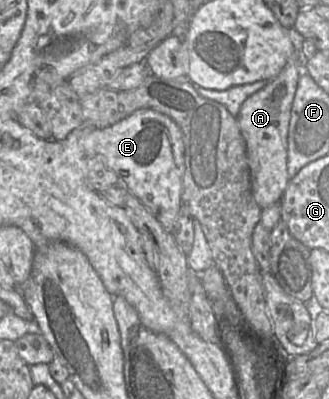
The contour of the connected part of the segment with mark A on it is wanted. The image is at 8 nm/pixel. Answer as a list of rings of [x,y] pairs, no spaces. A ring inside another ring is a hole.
[[[293,27],[289,32],[293,51],[288,63],[275,78],[267,82],[264,88],[243,102],[236,117],[246,143],[252,194],[262,209],[280,202],[290,180],[287,174],[287,135],[298,80],[305,70],[307,59],[302,53],[304,38]]]

